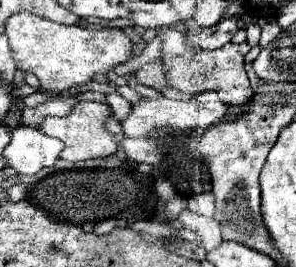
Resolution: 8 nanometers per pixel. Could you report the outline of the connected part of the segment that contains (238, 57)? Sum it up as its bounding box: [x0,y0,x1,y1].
[161,29,253,107]

